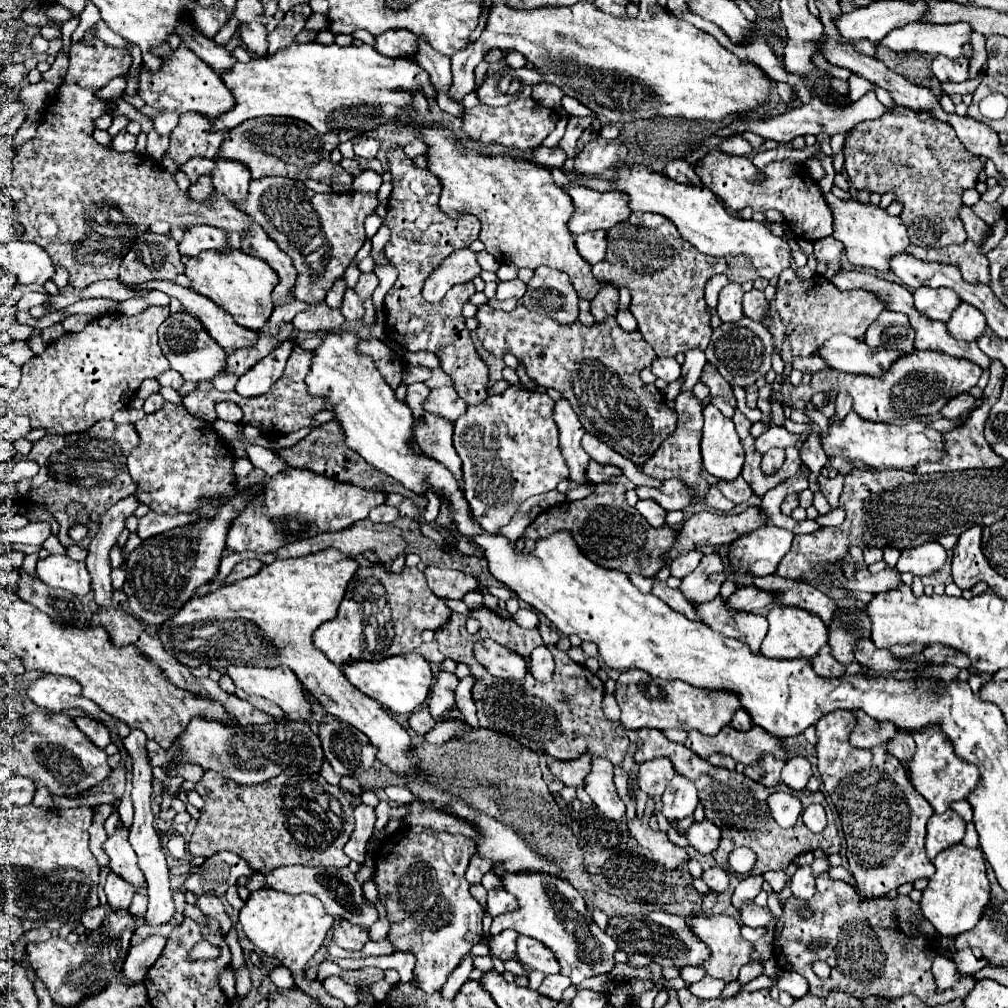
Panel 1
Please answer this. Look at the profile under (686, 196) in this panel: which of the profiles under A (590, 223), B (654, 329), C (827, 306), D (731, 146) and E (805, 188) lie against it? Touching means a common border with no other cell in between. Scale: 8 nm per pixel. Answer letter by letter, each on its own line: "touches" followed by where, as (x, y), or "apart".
A: touches (629, 198)
B: touches (679, 233)
C: touches (784, 268)
D: apart
E: touches (710, 189)

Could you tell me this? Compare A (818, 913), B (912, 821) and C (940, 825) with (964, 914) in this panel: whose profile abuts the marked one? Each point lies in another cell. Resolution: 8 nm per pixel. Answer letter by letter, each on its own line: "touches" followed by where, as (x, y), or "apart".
A: touches (920, 909)
B: touches (934, 869)
C: touches (947, 847)

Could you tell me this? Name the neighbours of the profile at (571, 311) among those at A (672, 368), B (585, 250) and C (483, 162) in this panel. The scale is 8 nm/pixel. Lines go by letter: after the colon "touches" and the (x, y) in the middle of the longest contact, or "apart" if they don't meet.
A: apart
B: apart
C: touches (565, 274)

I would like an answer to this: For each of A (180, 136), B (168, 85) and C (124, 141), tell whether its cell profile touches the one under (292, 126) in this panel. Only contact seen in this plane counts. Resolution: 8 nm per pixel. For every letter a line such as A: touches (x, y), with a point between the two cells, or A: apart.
A: touches (220, 144)
B: apart
C: apart

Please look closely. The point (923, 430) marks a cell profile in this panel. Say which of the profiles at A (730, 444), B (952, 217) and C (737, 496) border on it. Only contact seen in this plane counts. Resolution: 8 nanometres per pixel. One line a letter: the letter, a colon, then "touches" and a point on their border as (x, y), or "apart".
A: apart
B: apart
C: apart

